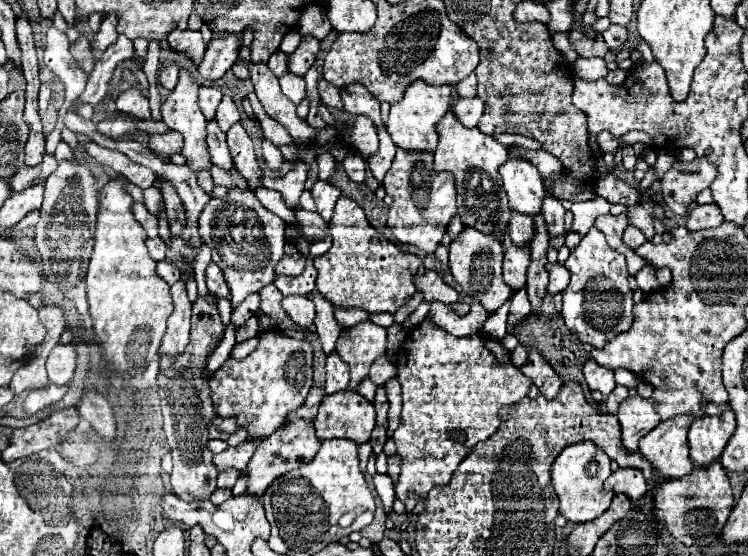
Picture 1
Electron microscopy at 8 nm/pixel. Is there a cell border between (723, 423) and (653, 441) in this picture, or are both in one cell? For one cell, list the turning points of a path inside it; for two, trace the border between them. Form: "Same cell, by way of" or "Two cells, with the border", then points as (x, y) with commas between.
Two cells, with the border (696, 418), (692, 422), (692, 425), (690, 426), (688, 432), (690, 458), (694, 461), (694, 464), (696, 466)

